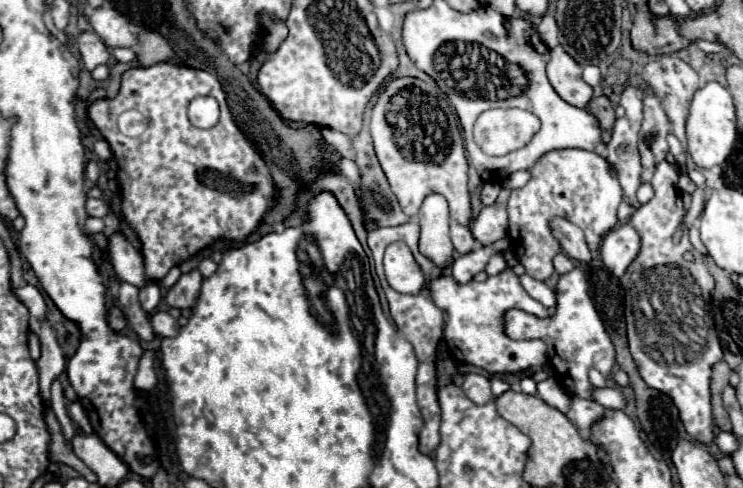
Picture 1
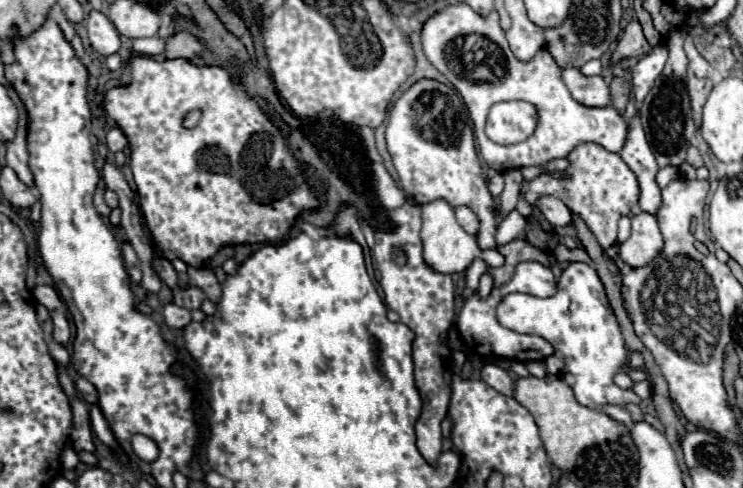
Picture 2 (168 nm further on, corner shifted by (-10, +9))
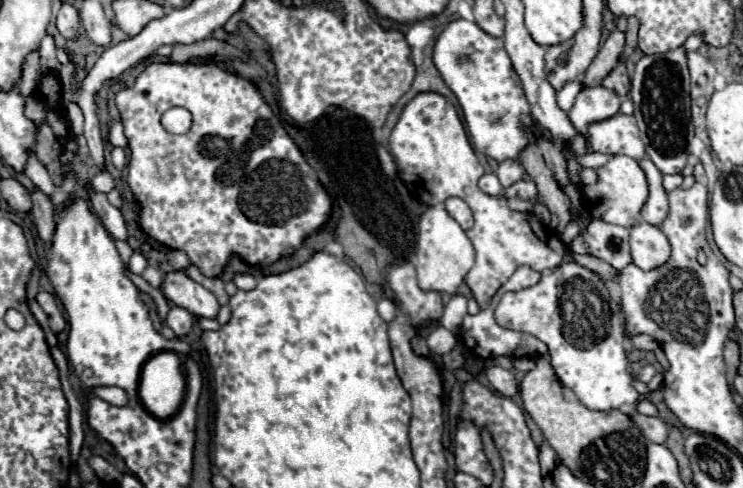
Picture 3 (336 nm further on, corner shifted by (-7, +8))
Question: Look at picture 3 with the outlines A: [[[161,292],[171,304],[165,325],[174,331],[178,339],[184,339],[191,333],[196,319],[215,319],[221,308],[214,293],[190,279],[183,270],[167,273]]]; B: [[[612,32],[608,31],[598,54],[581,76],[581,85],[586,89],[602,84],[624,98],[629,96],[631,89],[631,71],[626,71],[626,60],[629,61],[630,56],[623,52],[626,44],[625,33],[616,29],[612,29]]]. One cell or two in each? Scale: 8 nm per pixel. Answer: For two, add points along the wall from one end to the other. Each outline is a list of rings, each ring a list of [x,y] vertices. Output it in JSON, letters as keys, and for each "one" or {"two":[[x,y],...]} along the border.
{"A":{"two":[[171,305],[183,306],[196,318]]},"B":{"two":[[622,51],[616,64],[603,77],[601,83]]}}

